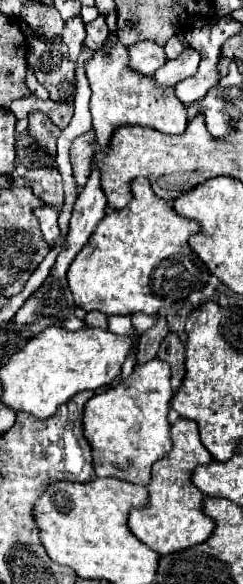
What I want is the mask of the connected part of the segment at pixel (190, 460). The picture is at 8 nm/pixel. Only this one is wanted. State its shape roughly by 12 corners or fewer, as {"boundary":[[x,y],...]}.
{"boundary":[[197,423],[171,425],[147,507],[131,533],[159,555],[209,539],[215,521],[191,483],[213,461]]}

